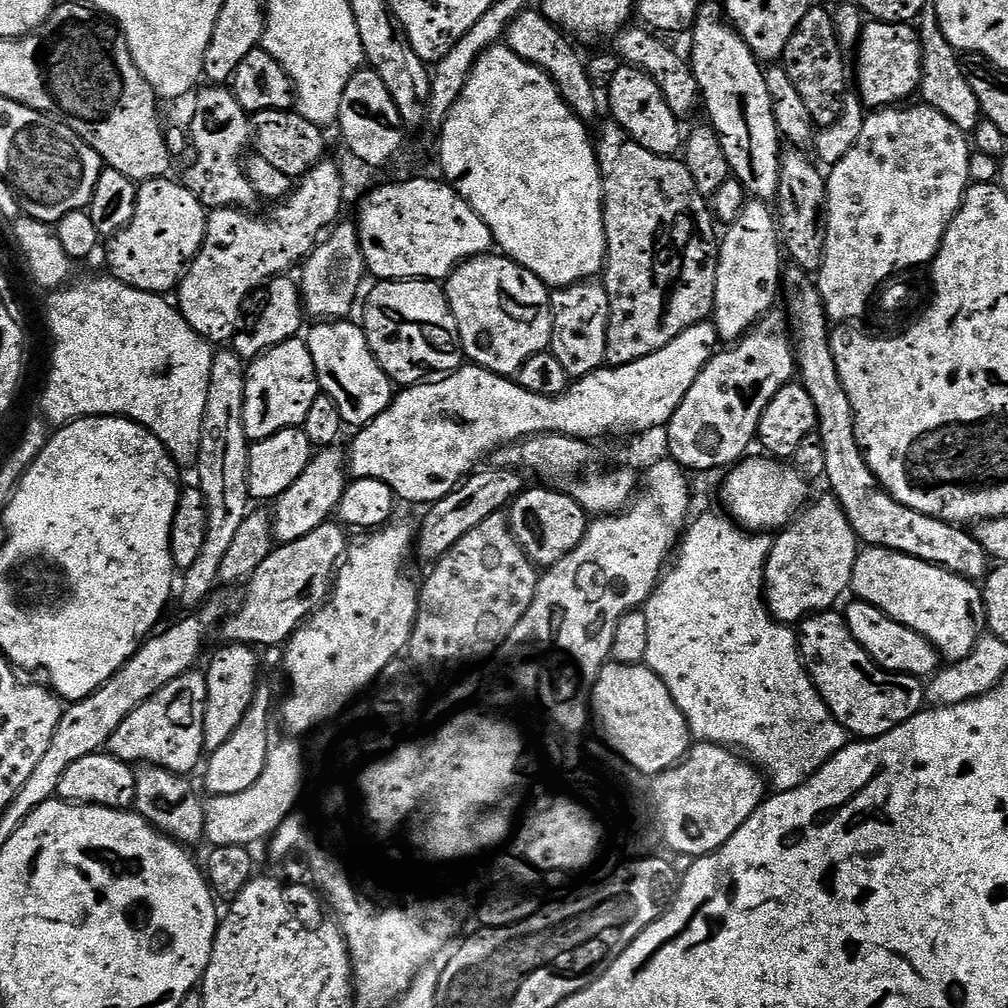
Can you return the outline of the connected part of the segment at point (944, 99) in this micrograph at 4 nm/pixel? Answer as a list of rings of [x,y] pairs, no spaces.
[[[925,10],[920,13],[918,35],[922,48],[922,74],[920,75],[918,96],[924,99],[921,101],[927,107],[938,110],[938,114],[950,118],[950,122],[954,122],[954,126],[958,126],[958,130],[962,130],[966,134],[975,132],[982,119],[980,103],[978,97],[974,95],[974,86],[970,86],[970,82],[966,82],[961,57],[946,38],[946,34],[942,34],[940,23],[936,21],[935,11]]]

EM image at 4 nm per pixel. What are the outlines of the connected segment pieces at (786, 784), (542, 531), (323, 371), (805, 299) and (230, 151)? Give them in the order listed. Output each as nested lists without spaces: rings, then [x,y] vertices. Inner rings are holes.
[[[720,510],[704,512],[695,520],[696,517],[687,525],[686,531],[679,541],[678,555],[675,557],[676,565],[674,565],[674,560],[671,567],[663,573],[660,583],[656,585],[647,604],[643,605],[642,610],[646,614],[649,632],[644,664],[651,672],[658,674],[658,678],[662,678],[666,690],[670,690],[670,698],[674,698],[678,710],[682,710],[688,723],[688,729],[692,731],[692,735],[697,741],[723,744],[729,750],[739,750],[763,773],[771,787],[773,784],[776,792],[794,790],[805,784],[827,760],[850,743],[849,733],[844,731],[844,727],[834,718],[834,714],[830,714],[826,702],[818,694],[812,679],[808,677],[808,671],[804,668],[804,660],[800,657],[800,641],[797,633],[789,625],[774,619],[764,602],[764,564],[772,549],[772,540],[767,535],[741,528],[731,516]]]
[[[552,486],[540,487],[544,488],[529,487],[521,492],[512,501],[506,515],[518,546],[522,546],[537,569],[547,570],[562,562],[566,554],[573,552],[583,542],[588,533],[590,516],[575,498],[568,496],[563,490]]]
[[[341,318],[313,323],[313,328],[307,329],[306,343],[310,358],[314,358],[314,370],[321,393],[334,398],[338,414],[342,414],[345,425],[363,426],[392,405],[394,385],[374,358],[363,327],[352,322],[351,319]]]
[[[785,267],[782,272],[782,300],[788,303],[786,315],[790,325],[790,339],[796,354],[798,380],[804,385],[806,394],[810,394],[810,398],[814,401],[818,435],[822,438],[822,446],[826,450],[824,476],[826,481],[828,480],[829,486],[832,487],[829,488],[831,495],[836,497],[850,526],[856,531],[857,541],[864,546],[885,548],[902,554],[910,554],[914,558],[922,558],[922,562],[938,564],[941,568],[950,570],[959,576],[965,576],[973,582],[983,581],[990,571],[990,561],[986,550],[982,550],[982,546],[978,546],[971,531],[955,524],[949,524],[947,520],[918,514],[918,510],[910,510],[910,506],[902,506],[902,502],[898,502],[881,486],[876,475],[870,470],[870,466],[864,461],[854,430],[854,414],[850,400],[846,398],[844,387],[838,378],[838,368],[834,366],[834,356],[830,350],[830,321],[824,309],[824,300],[820,297],[820,289],[814,283],[813,277],[809,273],[803,272],[801,268]]]
[[[204,87],[195,93],[195,96],[197,95],[196,105],[192,108],[190,144],[196,150],[196,160],[187,165],[192,172],[189,172],[186,167],[183,169],[182,183],[209,210],[217,208],[251,209],[253,207],[251,204],[257,203],[258,197],[254,186],[250,186],[250,178],[244,173],[246,156],[244,147],[249,147],[252,138],[252,121],[249,113],[244,111],[244,107],[238,102],[231,87]]]

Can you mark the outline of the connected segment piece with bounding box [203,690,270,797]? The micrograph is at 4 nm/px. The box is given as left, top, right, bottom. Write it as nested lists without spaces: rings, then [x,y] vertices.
[[[263,690],[257,691],[250,702],[248,709],[242,714],[238,726],[234,726],[234,734],[218,746],[207,757],[204,768],[204,788],[209,797],[229,796],[245,792],[250,785],[262,774],[266,766],[270,739],[268,740],[268,696]]]

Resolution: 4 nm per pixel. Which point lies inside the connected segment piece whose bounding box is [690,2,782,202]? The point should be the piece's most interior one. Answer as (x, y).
(732, 84)

